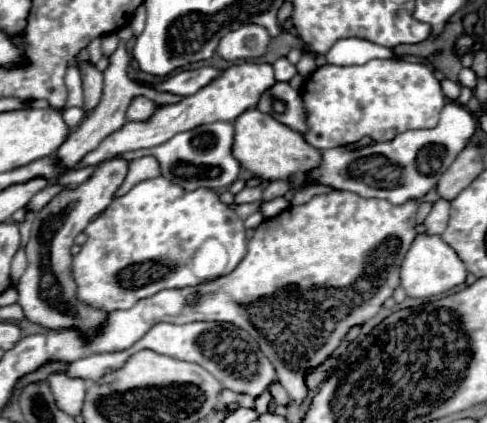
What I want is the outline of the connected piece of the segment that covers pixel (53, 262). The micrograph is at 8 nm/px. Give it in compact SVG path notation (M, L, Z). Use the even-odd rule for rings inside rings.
M126 160L106 162L80 188L64 188L54 200L50 200L48 206L44 206L36 214L30 242L26 246L28 268L18 282L18 304L22 306L26 320L40 324L48 330L74 328L86 338L94 338L94 334L102 332L108 312L94 310L94 306L82 306L82 302L78 302L78 286L74 286L72 278L70 248L74 244L74 238L88 226L90 218L110 206L116 188L122 184L128 172L126 166Z

